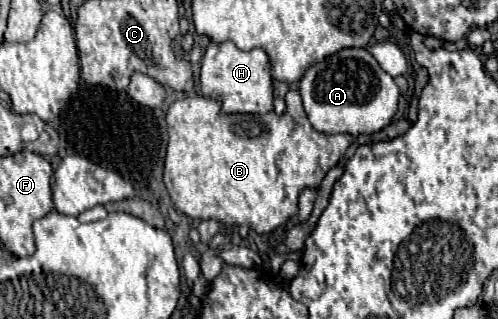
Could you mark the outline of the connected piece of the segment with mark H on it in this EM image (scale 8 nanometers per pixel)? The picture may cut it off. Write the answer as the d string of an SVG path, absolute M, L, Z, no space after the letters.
M232 41L210 43L200 69L200 87L204 97L222 103L222 113L266 113L272 111L274 91L268 55L262 49L240 51Z

